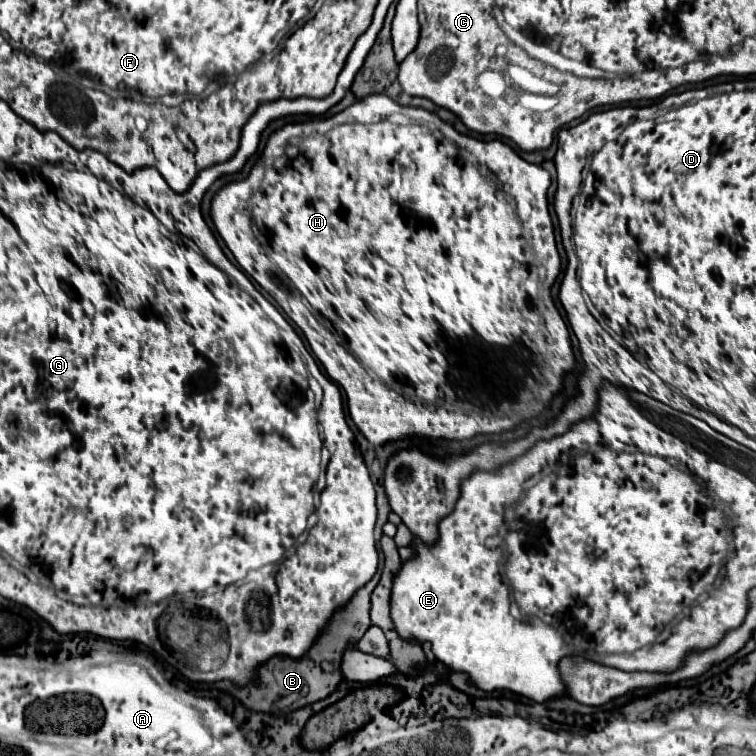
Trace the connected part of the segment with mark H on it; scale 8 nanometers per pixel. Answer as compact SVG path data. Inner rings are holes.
M375 95L375 97L367 97L367 101L357 101L357 103L353 103L353 105L351 105L351 107L347 107L347 109L345 109L345 111L341 111L341 113L337 113L337 115L333 115L333 117L331 117L331 119L327 119L327 118L320 118L320 119L315 119L315 121L311 121L311 120L306 120L306 121L303 121L303 122L294 122L294 123L289 123L289 124L286 124L286 125L285 125L285 126L284 126L284 127L282 127L282 128L281 128L281 129L279 129L279 130L277 130L277 131L276 131L276 132L277 132L277 133L273 133L273 134L272 134L272 135L271 135L271 136L270 136L270 138L269 138L269 141L268 141L268 143L267 143L267 144L287 144L287 145L289 145L289 144L288 144L288 142L289 142L289 141L290 141L290 139L292 139L292 141L293 141L293 142L296 142L296 141L297 141L297 140L301 140L301 139L303 139L303 136L304 136L304 138L305 138L305 139L303 139L303 141L301 141L301 145L299 145L299 155L297 155L297 157L295 157L295 159L289 159L289 157L281 157L281 159L277 159L277 161L275 161L275 165L273 165L273 159L275 159L275 155L271 155L271 151L269 151L269 149L267 149L267 155L265 155L265 157L263 157L263 159L261 159L261 163L259 163L259 165L255 165L255 171L253 171L253 173L251 173L251 177L249 177L249 179L245 179L245 181L235 181L235 183L229 183L229 185L227 185L227 187L223 187L223 189L221 189L221 191L219 191L219 193L217 193L217 195L215 195L215 197L213 197L213 201L211 201L211 217L213 217L213 223L215 223L215 229L217 229L217 231L219 231L219 235L221 235L221 237L223 237L223 241L225 241L225 245L227 245L227 247L229 247L229 249L231 249L231 253L233 253L233 257L235 257L235 261L237 261L237 263L239 263L239 267L241 267L241 269L243 269L243 271L245 271L245 273L247 273L247 275L249 275L249 277L251 277L251 279L253 279L253 281L257 281L257 285L261 285L261 289L263 289L263 291L267 291L267 293L269 293L269 295L271 295L271 297L273 297L273 299L275 299L275 301L277 301L277 305L279 305L279 307L281 307L281 309L283 309L283 311L285 311L285 313L287 313L287 317L289 317L289 319L291 319L291 321L295 321L295 323L297 323L297 327L299 327L299 329L301 329L301 331L303 331L303 335L305 335L305 339L307 339L307 343L309 343L309 347L311 347L311 351L313 351L313 353L315 353L315 357L317 357L317 359L319 359L319 361L321 361L321 363L323 363L323 367L325 367L325 371L327 371L327 375L329 375L329 377L331 377L331 379L333 379L333 381L335 381L335 383L337 383L337 385L341 385L341 387L343 387L343 391L345 391L345 395L347 395L347 407L349 407L349 415L351 415L351 419L353 419L353 421L355 421L355 425L357 425L357 427L359 427L359 431L361 431L361 433L363 433L363 435L365 435L365 437L367 437L367 439L369 439L369 443L373 443L373 445L383 445L383 443L387 443L387 441L392 441L392 440L399 440L399 439L408 439L408 438L411 438L411 437L413 437L413 436L422 436L422 437L426 437L426 438L428 438L428 439L431 439L431 440L439 440L439 439L441 439L441 437L443 437L443 439L447 439L447 440L457 440L457 441L461 441L461 440L462 440L462 441L463 441L463 440L469 440L469 439L471 439L471 438L474 438L474 437L476 437L476 436L477 436L477 435L491 435L491 434L501 434L501 433L502 433L502 432L503 432L503 430L507 430L507 431L508 431L508 430L511 430L511 429L515 429L515 428L516 428L516 427L517 427L517 426L518 426L518 424L521 424L521 423L523 423L523 422L524 422L524 421L526 421L526 420L531 420L531 419L533 419L533 418L537 418L537 417L538 417L538 416L539 416L539 415L540 415L540 414L541 414L541 413L542 413L542 412L544 412L544 411L545 411L545 408L546 408L546 407L547 407L547 405L548 405L548 404L549 404L549 403L550 403L550 401L551 401L551 399L552 399L552 397L553 397L553 396L551 396L551 395L555 395L555 394L556 394L556 393L557 393L557 392L558 392L558 391L559 391L559 390L560 390L560 389L561 389L561 387L562 387L562 377L563 377L563 374L564 374L564 373L565 373L565 371L569 371L569 369L573 369L573 365L575 365L575 359L573 359L573 351L571 351L571 343L569 343L569 331L567 331L567 325L565 325L565 321L563 321L563 317L561 317L561 315L559 315L559 311L557 311L557 307L555 307L555 305L553 305L553 299L551 299L551 293L549 293L549 289L551 289L551 285L553 285L553 281L555 281L555 277L557 277L557 273L559 273L559 265L561 265L561 261L559 261L559 253L557 253L557 245L555 245L555 235L553 235L553 223L551 223L551 217L549 217L549 209L547 209L547 189L549 189L549 185L551 185L551 177L549 177L549 173L547 173L547 171L545 171L545 169L543 169L543 167L539 167L539 165L531 165L531 163L527 163L527 161L523 161L523 159L521 159L521 157L519 157L519 155L517 155L517 153L515 153L515 151L513 151L513 149L511 149L511 147L509 147L509 145L505 145L505 143L501 143L501 141L499 141L499 140L494 140L494 141L489 141L489 142L483 142L483 141L479 141L479 140L477 140L477 139L471 139L471 137L469 137L469 136L466 136L466 135L463 135L463 134L461 134L461 133L459 133L459 132L458 132L458 131L457 131L457 130L456 130L456 129L453 129L453 125L451 125L451 124L450 124L450 123L447 123L447 122L445 122L445 121L443 121L443 120L441 120L441 119L440 119L440 118L439 118L439 117L438 117L438 116L437 116L437 115L436 115L436 114L435 114L435 113L432 113L432 112L429 112L429 111L427 111L427 110L425 110L425 109L422 109L422 108L415 108L415 107L405 107L405 106L401 106L401 105L397 105L397 103L396 103L396 102L395 102L395 101L391 101L391 99L389 99L389 97L379 97L379 95ZM473 163L475 163L475 165L477 165L477 167L479 167L479 165L485 165L485 167L487 167L487 169L489 169L489 173L493 173L493 175L491 175L491 177L497 177L497 181L499 181L499 183L501 183L501 185L497 185L497 183L491 183L491 181L489 181L489 177L481 177L481 171L479 171L479 169L477 169L477 167L475 167L475 165L473 165ZM534 249L535 249L535 253L537 253L537 257L539 257L539 261L541 261L541 263L543 263L543 265L545 265L545 269L547 269L547 273L545 273L545 275L547 275L547 281L545 281L545 279L543 279L543 283L541 283L541 286L540 286L540 285L539 285L539 287L537 287L537 297L533 297L533 299L531 299L531 301L529 301L529 295L527 295L527 291L528 291L528 289L529 289L529 287L533 287L533 277L519 277L519 281L517 281L517 283L515 283L515 281L509 281L509 279L503 279L503 263L509 263L509 259L507 259L507 261L503 261L503 255L509 255L509 257L511 257L511 263L513 263L513 261L517 261L517 263L527 263L527 258L534 258ZM513 301L515 301L515 303L517 303L517 323L509 323L509 321L507 321L507 317L509 317L509 315L515 315L515 313L511 313L511 309L503 309L503 313L501 313L501 307L509 307L509 303L513 303ZM441 395L443 395L443 405L439 405L439 401L437 401L437 397L441 397ZM457 401L463 401L463 409L455 409L455 405L457 405Z

